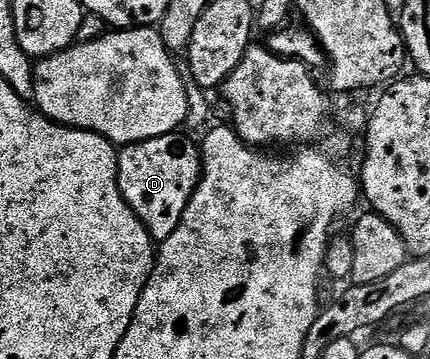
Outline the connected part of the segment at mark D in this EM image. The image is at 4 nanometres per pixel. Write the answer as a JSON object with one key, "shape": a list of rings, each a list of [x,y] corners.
{"shape":[[[176,132],[173,134],[166,134],[165,136],[157,136],[153,140],[134,142],[133,144],[122,147],[122,149],[119,150],[119,187],[121,188],[121,192],[125,196],[125,200],[129,204],[129,208],[133,208],[133,212],[139,217],[143,227],[150,232],[152,239],[159,244],[162,244],[169,236],[173,236],[173,232],[181,224],[181,220],[185,216],[185,208],[189,204],[189,200],[193,196],[193,192],[199,186],[199,177],[203,174],[203,155],[200,147],[196,145],[196,143],[194,146],[189,139],[182,138],[181,135],[182,133]]]}

